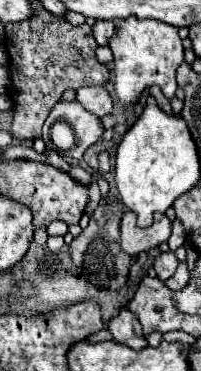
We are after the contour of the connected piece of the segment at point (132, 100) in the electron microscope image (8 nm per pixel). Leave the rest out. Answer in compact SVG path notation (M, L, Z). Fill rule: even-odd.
M137 16L115 20L115 28L117 30L109 40L109 48L113 50L113 86L119 104L137 104L141 92L151 86L159 86L161 92L171 100L177 90L175 70L183 62L183 44L177 28L159 20L139 20Z

